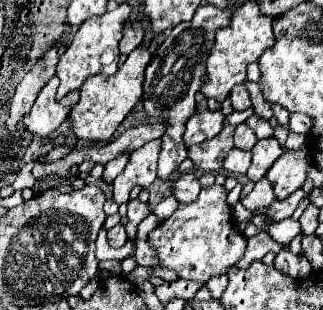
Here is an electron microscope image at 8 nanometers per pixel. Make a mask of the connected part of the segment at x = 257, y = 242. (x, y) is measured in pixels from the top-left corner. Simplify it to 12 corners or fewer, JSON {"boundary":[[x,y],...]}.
{"boundary":[[270,234],[248,238],[246,256],[236,264],[248,268],[268,252],[278,254],[284,246]]}

